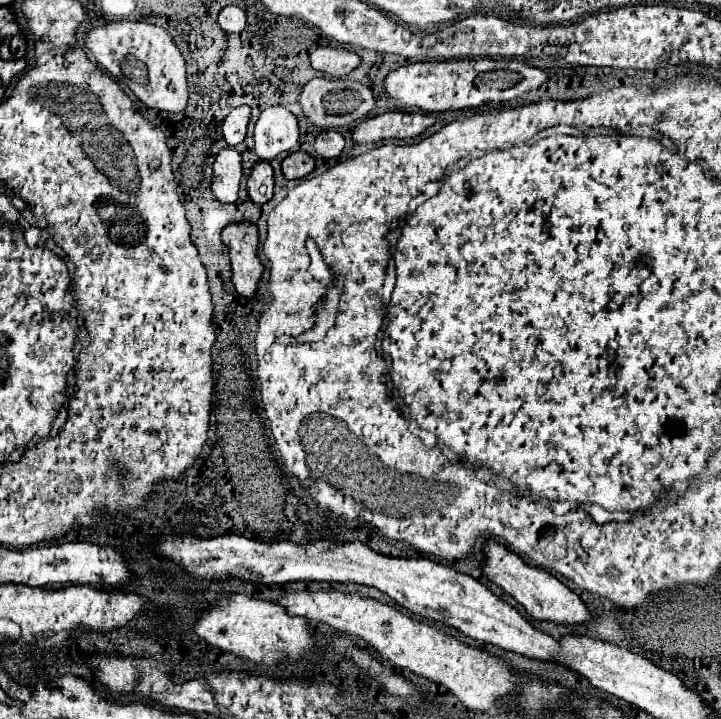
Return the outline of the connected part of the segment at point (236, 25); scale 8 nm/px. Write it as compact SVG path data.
M229 5L219 13L219 25L225 33L241 33L245 29L245 23L247 23L247 15L237 5Z

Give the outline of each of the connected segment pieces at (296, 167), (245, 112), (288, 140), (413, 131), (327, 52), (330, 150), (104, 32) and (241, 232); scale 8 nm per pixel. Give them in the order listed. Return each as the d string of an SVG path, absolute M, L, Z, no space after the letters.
M295 151L295 153L289 153L283 159L281 169L283 169L283 175L287 179L303 179L303 177L307 177L315 169L315 159L309 153Z
M241 105L237 109L233 109L225 121L223 121L223 135L225 135L225 141L235 147L239 145L245 137L247 137L247 125L249 125L249 115L251 115L251 109L247 105Z
M267 107L255 123L255 153L263 161L273 161L281 153L289 153L299 141L297 117L285 107Z
M391 111L367 121L361 121L353 131L355 143L379 143L389 139L411 139L421 135L435 123L435 117L425 113Z
M319 47L311 53L313 69L327 73L331 77L345 77L361 65L361 57L345 47Z
M327 129L323 133L317 135L315 139L315 151L317 155L325 157L325 159L331 159L331 157L339 157L339 153L343 151L343 135L335 129Z
M115 21L89 31L85 43L95 55L97 63L111 77L129 87L147 107L167 113L181 113L187 107L189 87L185 59L165 29L145 21Z
M231 223L223 229L223 243L229 247L231 267L233 267L233 285L239 295L253 299L259 289L263 275L263 263L257 257L259 233L255 225L249 223Z

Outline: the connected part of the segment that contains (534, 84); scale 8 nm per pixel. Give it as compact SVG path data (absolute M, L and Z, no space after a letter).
M461 59L447 63L413 63L399 67L385 79L389 97L415 105L425 113L455 111L463 107L479 107L483 103L503 103L517 99L531 89L539 89L547 81L547 73L523 61L491 61L491 59Z

